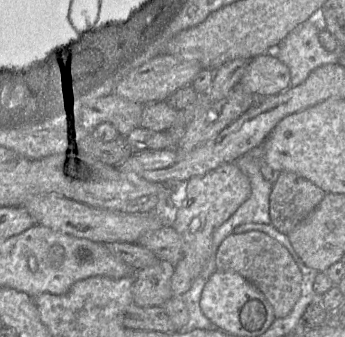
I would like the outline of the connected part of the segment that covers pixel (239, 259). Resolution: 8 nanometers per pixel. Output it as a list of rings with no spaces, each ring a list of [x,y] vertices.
[[[260,231],[230,234],[219,245],[215,262],[217,269],[233,271],[254,284],[271,304],[276,318],[284,318],[301,295],[302,274],[288,250]]]

